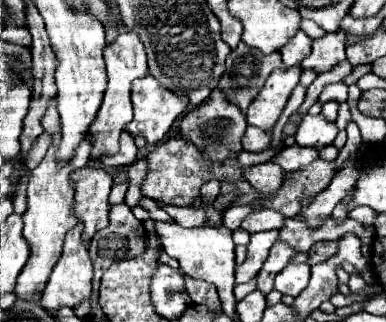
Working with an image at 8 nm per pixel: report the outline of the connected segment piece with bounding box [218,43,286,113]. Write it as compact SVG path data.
M240 43L226 59L226 71L220 77L218 89L232 105L246 113L248 105L258 95L260 87L264 87L274 69L286 69L278 53L264 55Z

